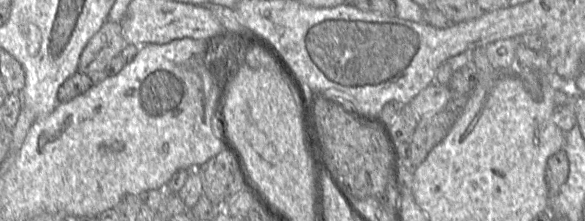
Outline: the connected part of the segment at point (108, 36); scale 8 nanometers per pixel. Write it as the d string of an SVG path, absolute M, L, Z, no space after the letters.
M106 20L83 49L77 72L89 74L103 71L109 62L125 48L121 23Z

